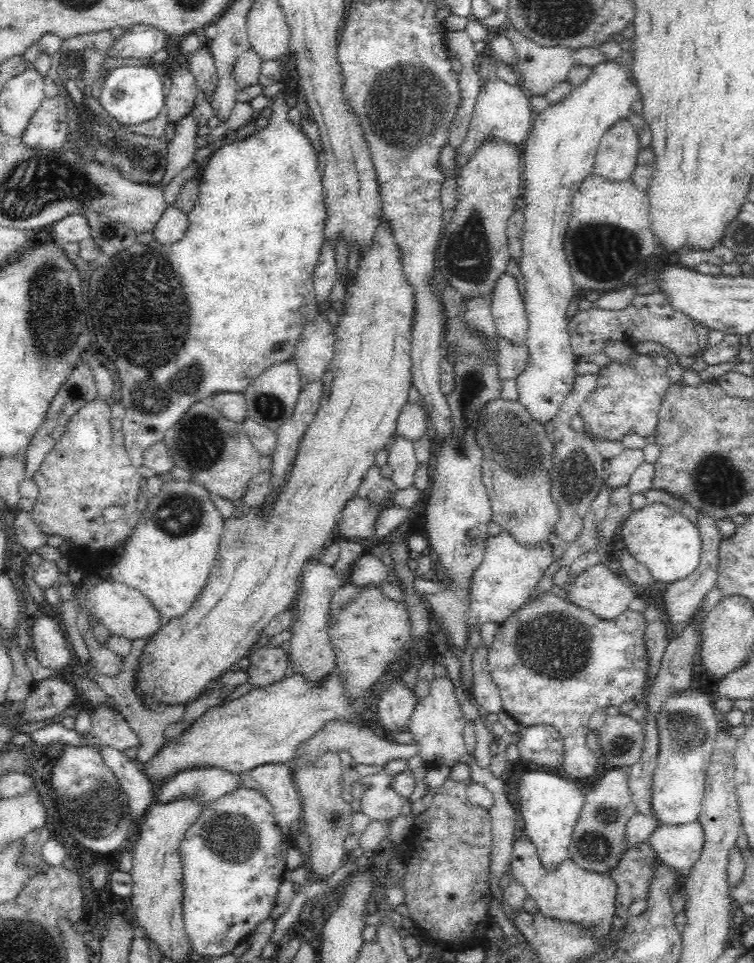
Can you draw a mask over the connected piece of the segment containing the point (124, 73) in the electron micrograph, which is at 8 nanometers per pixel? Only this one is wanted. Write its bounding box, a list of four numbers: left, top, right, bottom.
[98,64,165,125]

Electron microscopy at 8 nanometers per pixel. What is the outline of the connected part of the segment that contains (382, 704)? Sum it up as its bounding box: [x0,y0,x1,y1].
[377,679,417,736]

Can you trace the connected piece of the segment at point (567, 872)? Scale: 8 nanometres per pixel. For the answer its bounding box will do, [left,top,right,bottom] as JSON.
[511,831,617,940]

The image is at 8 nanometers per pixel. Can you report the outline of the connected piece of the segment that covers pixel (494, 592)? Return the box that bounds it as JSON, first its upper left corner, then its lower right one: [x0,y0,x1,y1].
[468,530,555,636]

